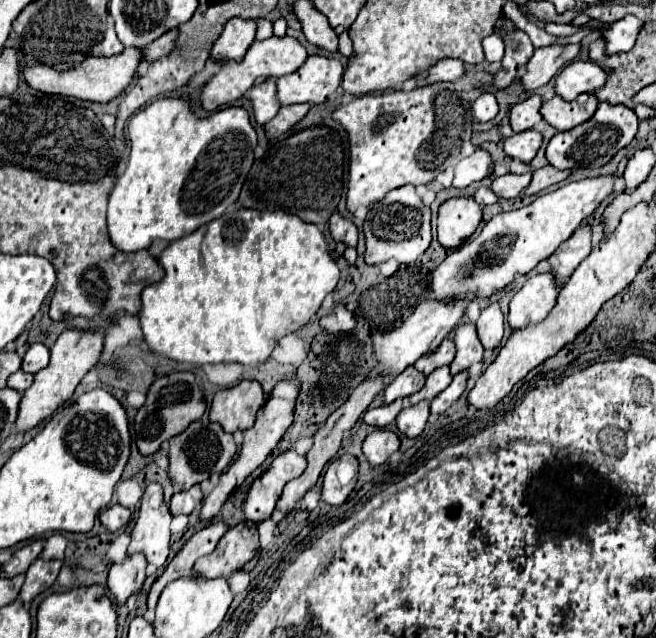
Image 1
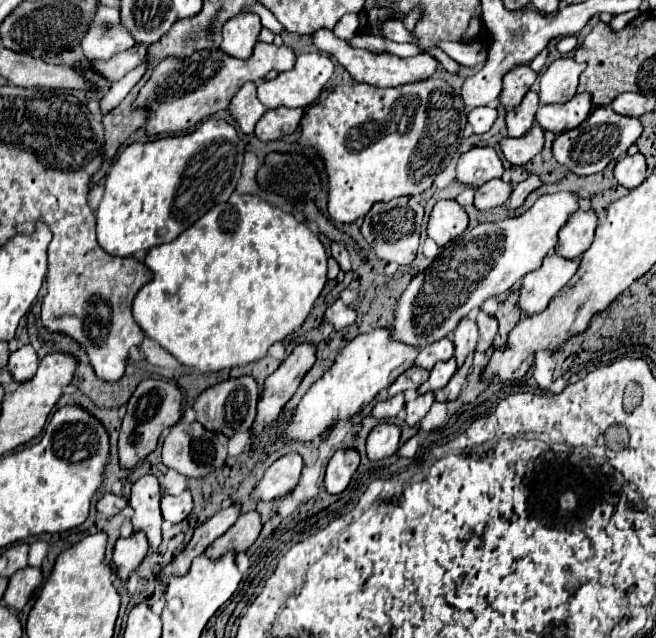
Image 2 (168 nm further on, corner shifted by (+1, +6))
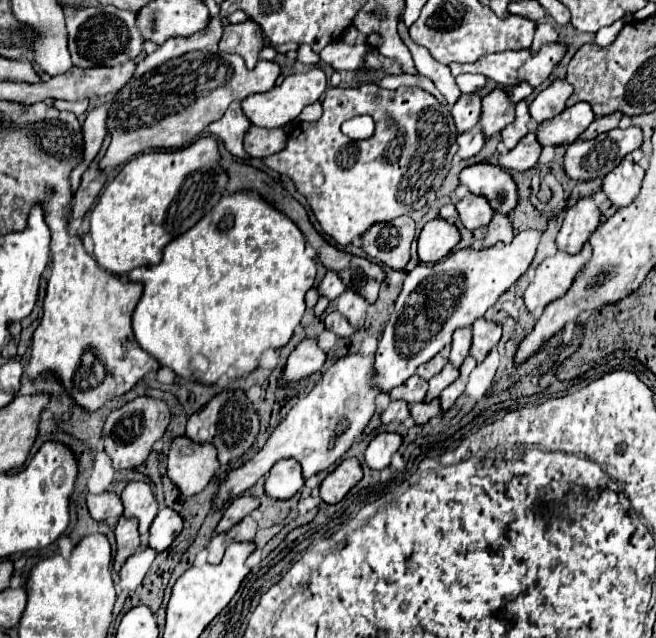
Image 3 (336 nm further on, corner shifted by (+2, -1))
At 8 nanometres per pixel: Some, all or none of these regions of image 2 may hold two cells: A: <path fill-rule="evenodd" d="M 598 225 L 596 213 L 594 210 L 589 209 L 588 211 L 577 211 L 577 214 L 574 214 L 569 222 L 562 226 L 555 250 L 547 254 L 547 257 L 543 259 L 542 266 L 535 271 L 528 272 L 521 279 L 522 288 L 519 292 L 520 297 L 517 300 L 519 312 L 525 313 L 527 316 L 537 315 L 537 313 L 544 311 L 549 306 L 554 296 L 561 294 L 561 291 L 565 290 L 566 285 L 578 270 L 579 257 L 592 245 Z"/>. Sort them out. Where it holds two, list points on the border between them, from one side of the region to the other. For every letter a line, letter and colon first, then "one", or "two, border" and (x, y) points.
A: two, border (552, 252), (569, 259), (578, 258)

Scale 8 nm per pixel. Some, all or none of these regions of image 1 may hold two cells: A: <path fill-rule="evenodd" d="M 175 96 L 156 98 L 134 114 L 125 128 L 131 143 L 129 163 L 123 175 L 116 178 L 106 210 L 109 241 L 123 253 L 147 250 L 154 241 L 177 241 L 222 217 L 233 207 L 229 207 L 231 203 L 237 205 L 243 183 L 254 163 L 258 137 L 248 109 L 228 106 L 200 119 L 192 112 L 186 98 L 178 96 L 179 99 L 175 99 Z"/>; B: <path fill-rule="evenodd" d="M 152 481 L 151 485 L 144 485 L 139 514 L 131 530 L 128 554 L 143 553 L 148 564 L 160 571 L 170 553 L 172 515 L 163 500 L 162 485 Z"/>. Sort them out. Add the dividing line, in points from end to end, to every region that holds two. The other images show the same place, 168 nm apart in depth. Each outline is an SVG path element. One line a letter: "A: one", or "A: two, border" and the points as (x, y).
A: one
B: one

